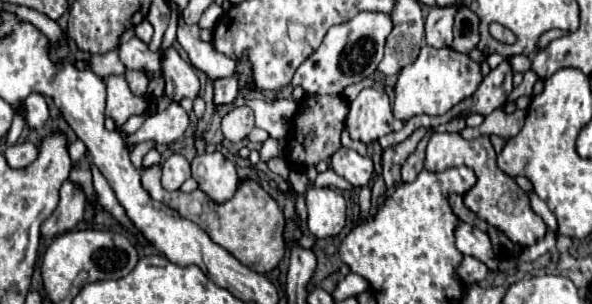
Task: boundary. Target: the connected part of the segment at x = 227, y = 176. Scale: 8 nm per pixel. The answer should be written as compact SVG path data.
M221 153L197 155L191 163L193 179L199 183L199 189L213 201L225 203L233 199L241 183L233 161L225 159Z

